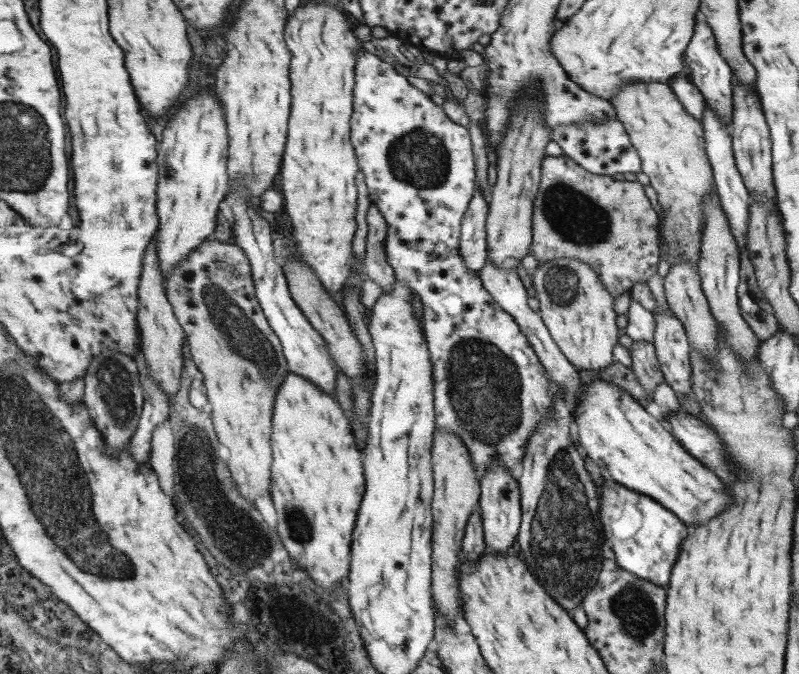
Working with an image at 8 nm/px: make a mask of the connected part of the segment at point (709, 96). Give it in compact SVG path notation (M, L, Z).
M698 15L694 22L693 34L683 51L682 60L685 64L686 74L689 80L698 88L702 94L704 103L724 122L729 122L732 115L732 84L733 77L730 66L718 53L713 31L708 27L704 19Z

